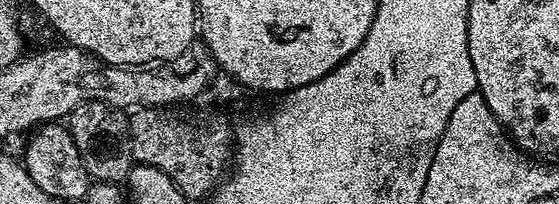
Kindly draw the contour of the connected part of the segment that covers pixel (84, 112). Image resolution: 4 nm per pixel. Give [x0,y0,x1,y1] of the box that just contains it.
[66,100,133,185]

